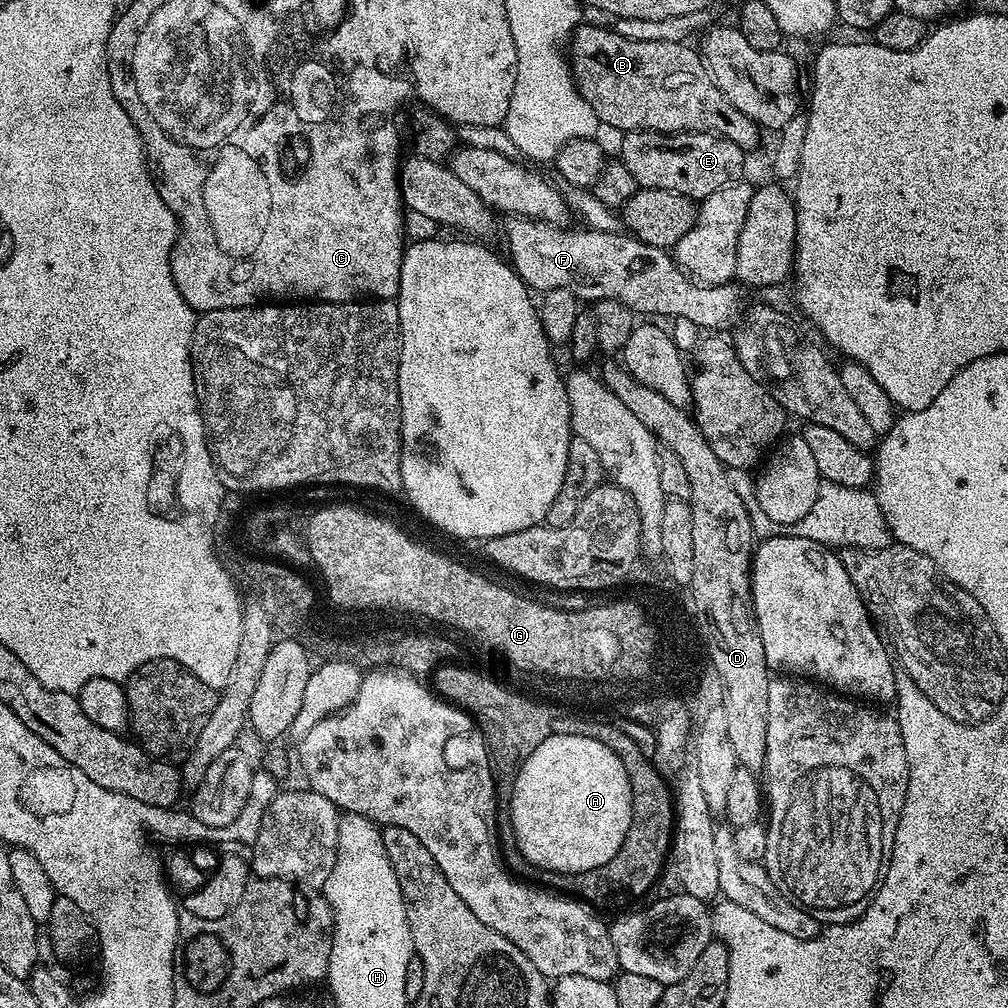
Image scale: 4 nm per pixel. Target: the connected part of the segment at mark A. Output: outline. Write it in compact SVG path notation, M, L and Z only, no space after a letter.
M551 734L525 759L510 785L517 848L532 866L546 871L590 871L618 854L630 830L631 786L624 763L602 742Z

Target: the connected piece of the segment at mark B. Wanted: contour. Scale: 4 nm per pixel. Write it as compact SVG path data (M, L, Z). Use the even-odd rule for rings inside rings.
M583 23L579 28L573 31L570 37L570 43L567 45L566 52L572 55L570 58L570 71L572 74L572 82L580 97L584 99L590 106L590 110L594 110L597 121L601 125L609 124L612 128L620 128L621 133L625 132L662 132L671 134L674 132L711 132L717 136L726 136L729 140L739 144L745 150L751 150L760 140L762 135L761 129L758 127L756 121L751 120L749 116L744 116L735 106L732 101L724 95L724 91L720 89L712 75L708 73L704 66L703 59L695 47L687 48L689 45L684 42L666 42L665 40L632 40L628 36L623 36L618 30L612 32L608 28L598 28L594 24Z

